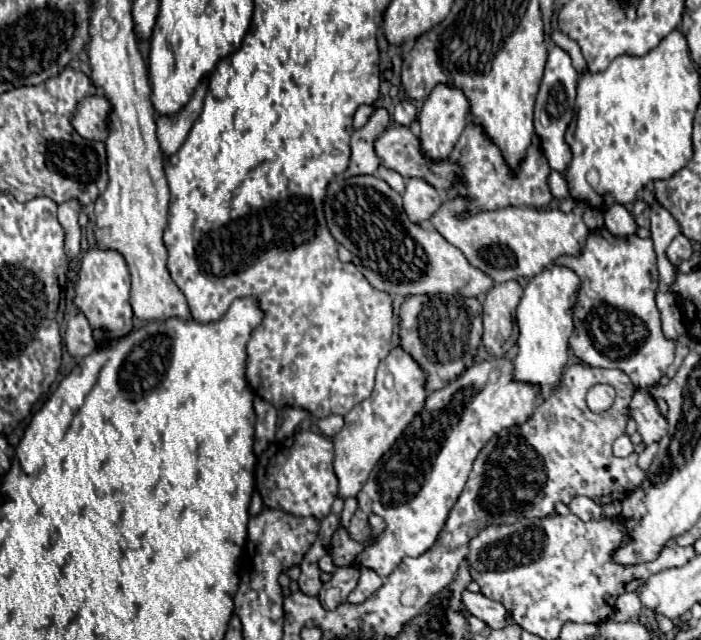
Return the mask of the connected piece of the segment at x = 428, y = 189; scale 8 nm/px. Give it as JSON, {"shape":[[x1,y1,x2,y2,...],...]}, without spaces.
{"shape":[[419,177,407,179,405,193,403,193,403,207,415,223,427,221,429,215,433,215,433,211,437,211,441,203,443,203,441,193,425,179]]}

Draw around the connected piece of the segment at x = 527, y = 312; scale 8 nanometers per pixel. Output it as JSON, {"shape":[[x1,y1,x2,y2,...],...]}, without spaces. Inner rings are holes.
{"shape":[[551,265,537,273,525,287,519,307,517,307,517,325,519,325,519,353,515,357,515,379,555,387,561,379,561,371,567,363,567,339,573,333,573,307,579,293,579,277,563,267]]}

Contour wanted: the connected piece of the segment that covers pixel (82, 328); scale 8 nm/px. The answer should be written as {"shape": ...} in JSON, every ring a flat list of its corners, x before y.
{"shape":[[73,305,69,311,69,321,67,321,67,331,65,331,65,345,71,355,75,357,85,357,95,351,97,343,91,337,91,325,85,319,85,315]]}

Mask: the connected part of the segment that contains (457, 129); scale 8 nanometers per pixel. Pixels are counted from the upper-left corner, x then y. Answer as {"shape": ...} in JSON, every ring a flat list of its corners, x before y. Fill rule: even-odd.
{"shape":[[435,85,431,95,425,99,419,111,419,125,421,125,421,147,433,155,433,159,447,159,453,151,459,135,467,125,469,115,469,99,463,95,461,89,449,85]]}

